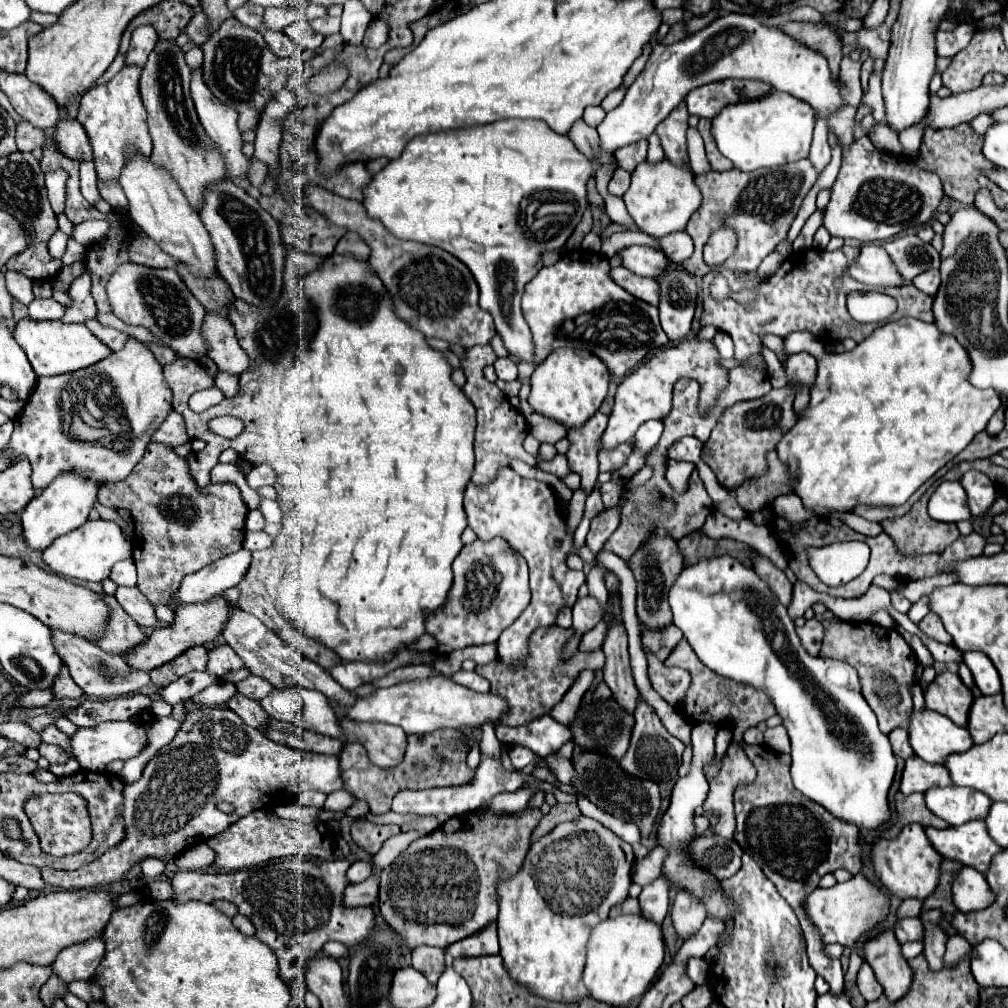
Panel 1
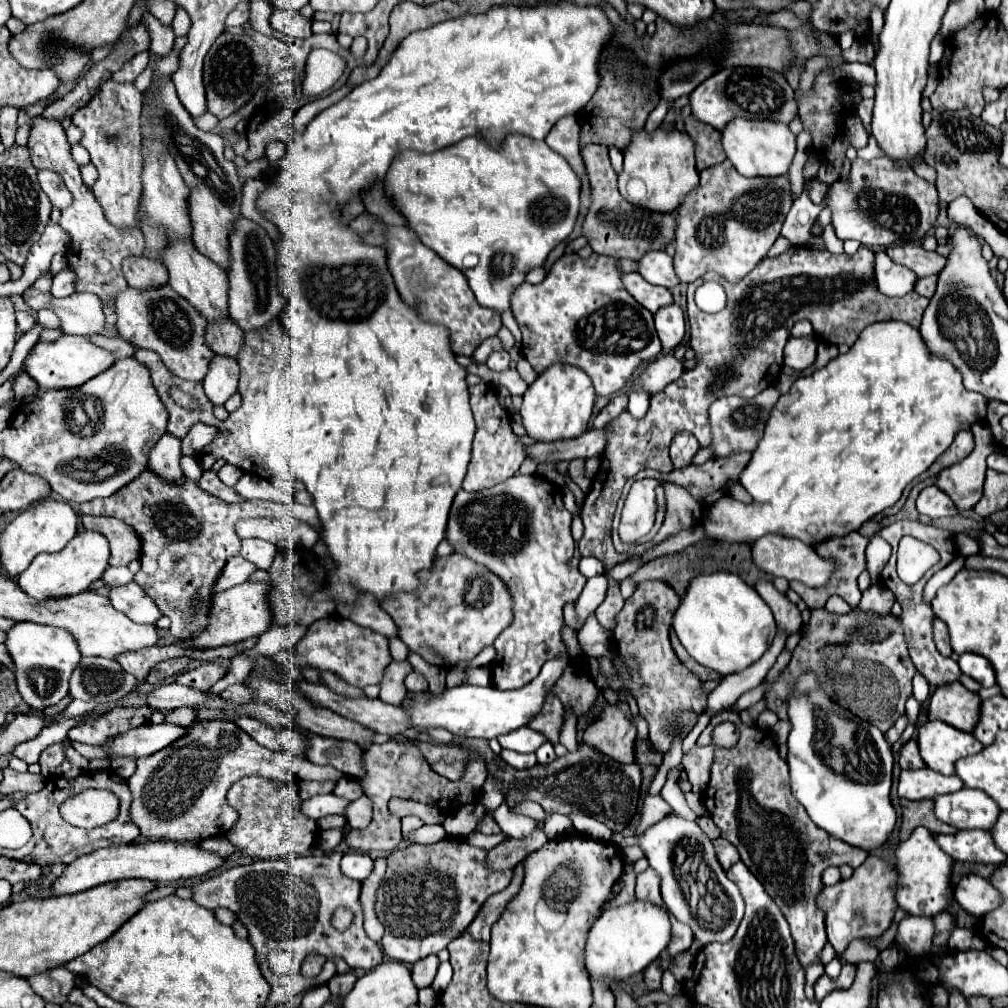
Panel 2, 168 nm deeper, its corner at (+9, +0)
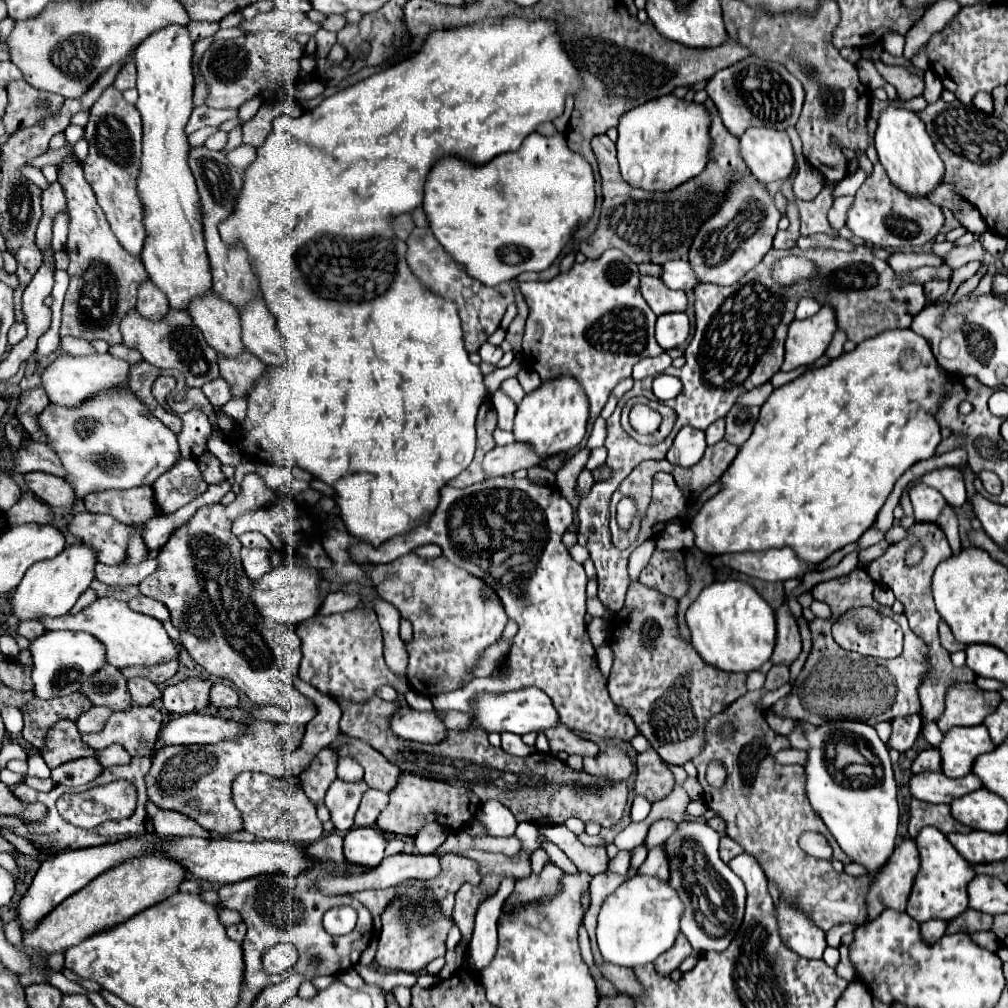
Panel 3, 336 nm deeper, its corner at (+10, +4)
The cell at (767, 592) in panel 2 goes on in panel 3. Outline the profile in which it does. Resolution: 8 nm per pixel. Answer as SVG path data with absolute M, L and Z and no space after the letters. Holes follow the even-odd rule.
M782 604L776 610L776 622L778 622L778 644L770 662L790 666L802 652L802 640L798 624L794 624L788 604Z

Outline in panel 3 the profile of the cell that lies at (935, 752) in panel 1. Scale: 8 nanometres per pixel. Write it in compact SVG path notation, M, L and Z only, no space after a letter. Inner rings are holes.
M984 724L980 726L958 726L944 734L940 744L942 770L948 778L962 778L972 772L972 764L980 754L992 752L996 746Z

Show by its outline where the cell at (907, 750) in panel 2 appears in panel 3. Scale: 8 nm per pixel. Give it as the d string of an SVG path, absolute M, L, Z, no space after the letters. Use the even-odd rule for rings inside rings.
M930 748L918 754L918 758L912 764L912 772L920 774L920 772L942 772L942 758L940 752Z

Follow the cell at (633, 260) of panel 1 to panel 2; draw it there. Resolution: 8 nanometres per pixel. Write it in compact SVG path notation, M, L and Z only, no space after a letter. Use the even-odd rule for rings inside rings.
M647 252L641 260L637 260L637 272L649 282L649 284L659 284L665 288L673 288L679 284L679 278L675 276L671 256L665 252Z

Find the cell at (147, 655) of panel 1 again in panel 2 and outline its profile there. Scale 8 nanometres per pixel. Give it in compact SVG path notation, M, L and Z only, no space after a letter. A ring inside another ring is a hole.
M267 582L257 584L239 584L225 592L211 594L209 604L209 624L203 628L203 632L195 632L189 640L185 640L187 648L217 648L223 644L241 642L247 638L259 636L263 630L271 626L271 616L267 616Z

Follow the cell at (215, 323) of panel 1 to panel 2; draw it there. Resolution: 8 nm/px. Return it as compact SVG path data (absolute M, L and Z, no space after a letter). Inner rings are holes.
M215 356L209 364L209 372L203 380L205 394L213 404L225 404L231 394L237 392L239 364L231 356Z

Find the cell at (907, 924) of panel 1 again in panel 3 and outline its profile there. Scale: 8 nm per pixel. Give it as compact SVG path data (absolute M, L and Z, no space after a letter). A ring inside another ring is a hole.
M928 920L920 926L922 928L922 938L928 944L934 944L936 940L940 940L946 934L946 926L948 926L948 922L944 922L944 920Z

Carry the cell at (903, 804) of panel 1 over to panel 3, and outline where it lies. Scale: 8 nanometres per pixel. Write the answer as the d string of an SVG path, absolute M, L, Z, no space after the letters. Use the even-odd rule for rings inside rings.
M912 800L910 804L910 822L908 822L908 832L910 838L916 838L918 832L924 826L936 826L940 832L950 834L950 832L968 832L970 828L954 820L950 806L944 804L926 804L922 800Z

